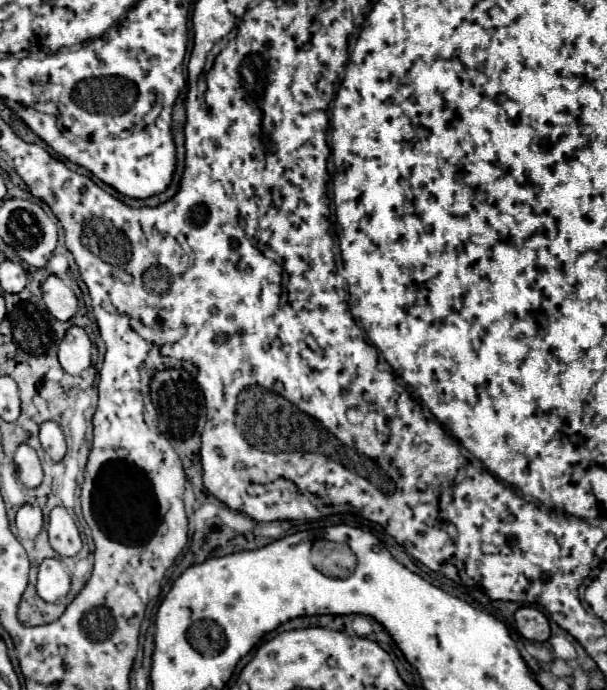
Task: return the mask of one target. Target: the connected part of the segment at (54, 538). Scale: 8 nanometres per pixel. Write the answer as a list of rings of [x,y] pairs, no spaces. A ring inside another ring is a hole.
[[[64,507],[52,509],[50,521],[48,521],[48,535],[50,535],[52,549],[60,557],[74,557],[82,549],[78,527]]]

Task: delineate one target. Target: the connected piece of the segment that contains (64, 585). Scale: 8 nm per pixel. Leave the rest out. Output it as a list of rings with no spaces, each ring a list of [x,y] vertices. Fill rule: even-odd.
[[[44,559],[38,567],[38,583],[36,583],[38,595],[54,603],[60,597],[66,597],[70,591],[70,573],[66,565],[60,559]]]

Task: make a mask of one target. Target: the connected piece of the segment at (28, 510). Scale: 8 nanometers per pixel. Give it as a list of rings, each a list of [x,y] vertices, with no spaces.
[[[24,505],[20,507],[18,515],[16,515],[16,527],[20,537],[28,537],[28,539],[36,539],[38,533],[42,531],[44,519],[42,519],[42,511],[38,505]]]

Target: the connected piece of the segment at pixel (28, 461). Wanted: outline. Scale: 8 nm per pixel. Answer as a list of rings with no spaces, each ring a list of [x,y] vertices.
[[[20,445],[14,455],[14,461],[16,461],[20,481],[28,489],[34,489],[42,483],[42,465],[40,465],[38,453],[30,445]]]

